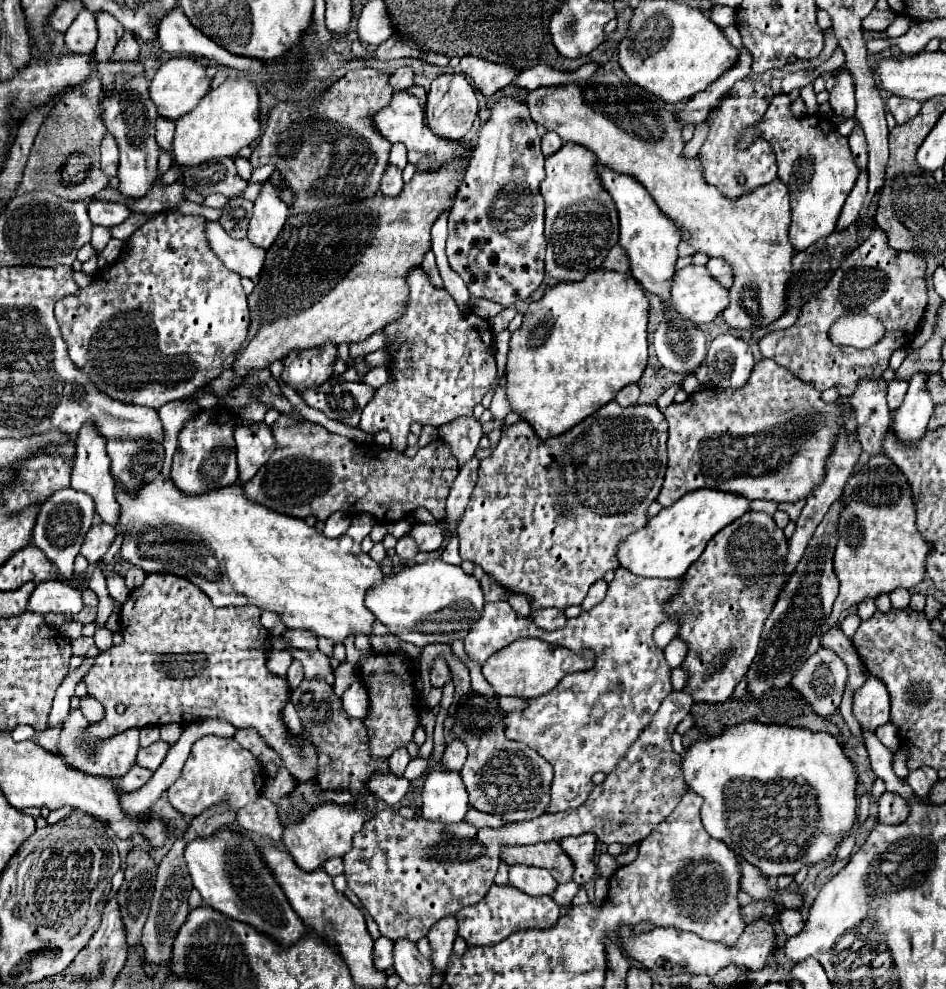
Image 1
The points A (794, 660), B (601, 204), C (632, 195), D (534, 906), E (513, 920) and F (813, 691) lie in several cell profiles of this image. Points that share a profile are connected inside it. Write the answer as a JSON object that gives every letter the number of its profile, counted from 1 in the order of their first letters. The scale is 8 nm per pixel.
{"A":1,"B":2,"C":3,"D":4,"E":4,"F":5}

